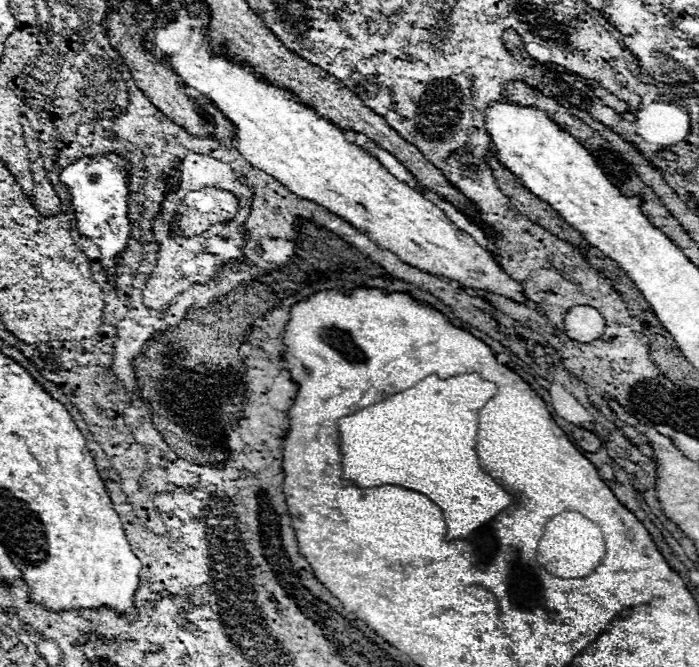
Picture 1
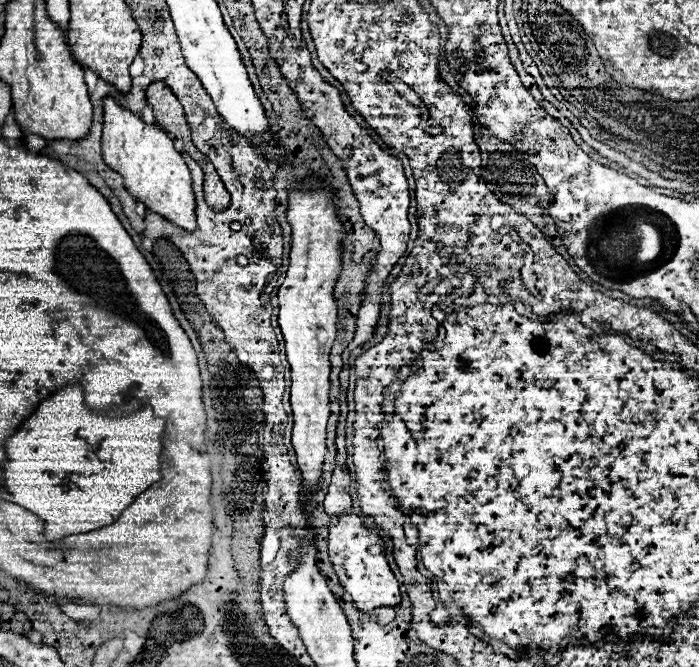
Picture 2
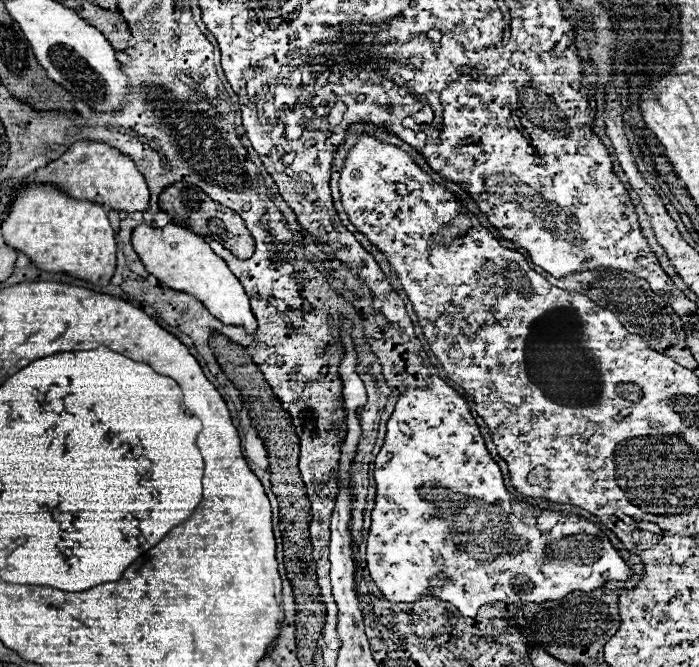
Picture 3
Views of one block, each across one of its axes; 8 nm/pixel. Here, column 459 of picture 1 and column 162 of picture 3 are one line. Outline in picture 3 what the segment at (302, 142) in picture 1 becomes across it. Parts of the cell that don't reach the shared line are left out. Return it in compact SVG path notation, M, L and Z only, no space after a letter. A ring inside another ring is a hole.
M140 224L132 230L132 244L146 270L154 274L166 288L188 292L200 298L212 312L212 316L216 316L224 324L244 326L248 332L254 332L256 320L240 280L230 272L226 262L212 252L202 236L196 236L190 228L182 228L176 224L166 224L164 228Z

